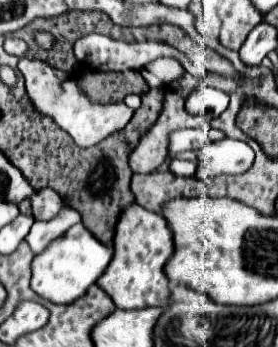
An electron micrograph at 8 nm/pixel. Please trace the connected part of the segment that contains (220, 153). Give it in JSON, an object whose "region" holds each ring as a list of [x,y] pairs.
{"region":[[[224,137],[222,141],[210,141],[210,143],[206,143],[198,151],[198,177],[200,179],[208,179],[208,177],[214,177],[214,175],[222,175],[222,173],[238,175],[238,173],[250,169],[252,163],[254,163],[254,151],[252,151],[252,147],[248,143]]]}

